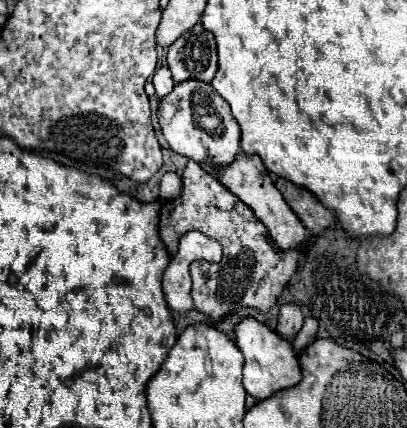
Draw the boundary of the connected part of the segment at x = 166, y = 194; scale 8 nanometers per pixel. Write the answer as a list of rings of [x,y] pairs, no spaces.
[[[167,172],[163,178],[161,178],[161,194],[159,198],[161,200],[175,200],[179,194],[181,194],[181,176],[177,176],[175,172]]]

